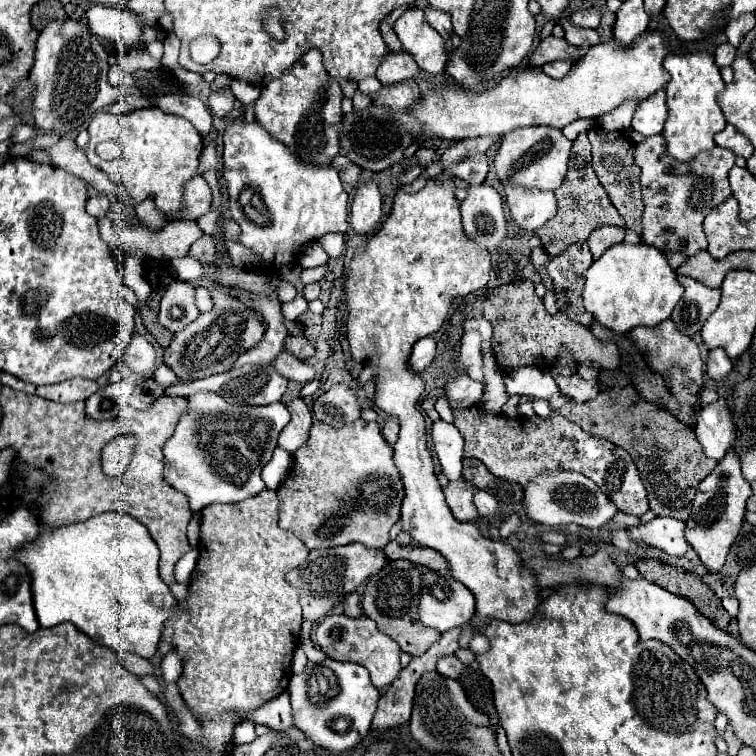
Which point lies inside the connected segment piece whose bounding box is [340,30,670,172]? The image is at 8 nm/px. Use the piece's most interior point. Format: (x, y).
(610, 73)

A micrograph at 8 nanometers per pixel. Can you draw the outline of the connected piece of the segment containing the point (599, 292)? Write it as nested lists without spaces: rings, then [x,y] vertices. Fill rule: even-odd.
[[[616,244],[602,258],[594,260],[586,272],[584,308],[608,330],[624,334],[636,326],[656,326],[670,318],[674,306],[684,294],[676,272],[668,266],[666,256],[648,244]]]

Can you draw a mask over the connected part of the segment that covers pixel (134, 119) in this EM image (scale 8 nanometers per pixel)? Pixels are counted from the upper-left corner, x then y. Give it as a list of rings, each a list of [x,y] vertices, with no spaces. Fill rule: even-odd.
[[[156,106],[120,116],[98,112],[92,118],[88,132],[90,140],[84,152],[90,164],[108,174],[108,178],[130,196],[132,206],[140,204],[146,198],[152,198],[156,208],[166,218],[176,218],[176,214],[180,214],[184,184],[196,174],[200,152],[204,148],[200,134],[186,118],[166,114]],[[102,140],[116,140],[120,144],[120,156],[114,160],[102,160],[96,154],[96,144]]]

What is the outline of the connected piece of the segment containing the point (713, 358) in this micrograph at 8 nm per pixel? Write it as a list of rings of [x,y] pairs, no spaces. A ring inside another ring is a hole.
[[[722,348],[710,350],[708,360],[706,360],[706,374],[712,380],[720,382],[720,380],[724,380],[730,374],[730,370],[732,370],[732,360],[728,358],[728,354]]]

